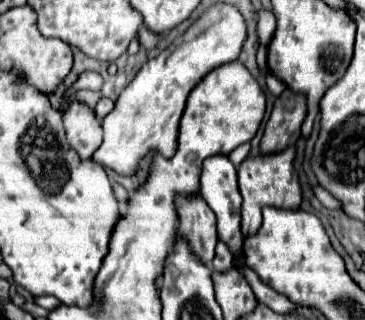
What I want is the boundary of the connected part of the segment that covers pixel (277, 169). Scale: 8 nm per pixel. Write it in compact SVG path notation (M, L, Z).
M288 148L284 152L272 154L272 156L256 156L248 158L238 166L238 186L242 194L242 234L252 236L260 224L262 224L262 208L274 206L282 210L298 210L302 200L302 190L298 176L292 166L294 160L294 148Z

